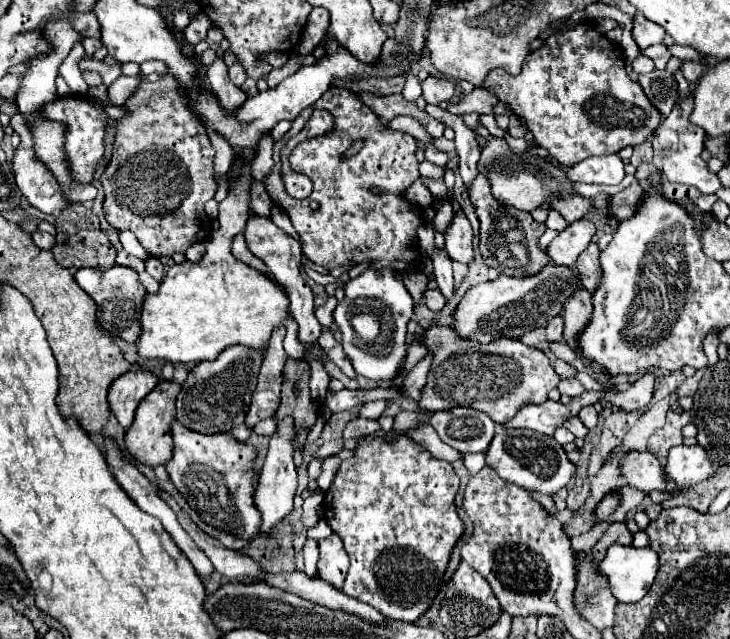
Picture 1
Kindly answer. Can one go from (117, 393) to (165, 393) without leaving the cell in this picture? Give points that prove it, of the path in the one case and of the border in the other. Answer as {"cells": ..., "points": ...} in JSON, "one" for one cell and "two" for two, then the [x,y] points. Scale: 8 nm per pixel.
{"cells":"two","points":[[126,430],[132,425],[140,402],[150,392],[153,392],[154,388],[157,388],[161,379]]}

